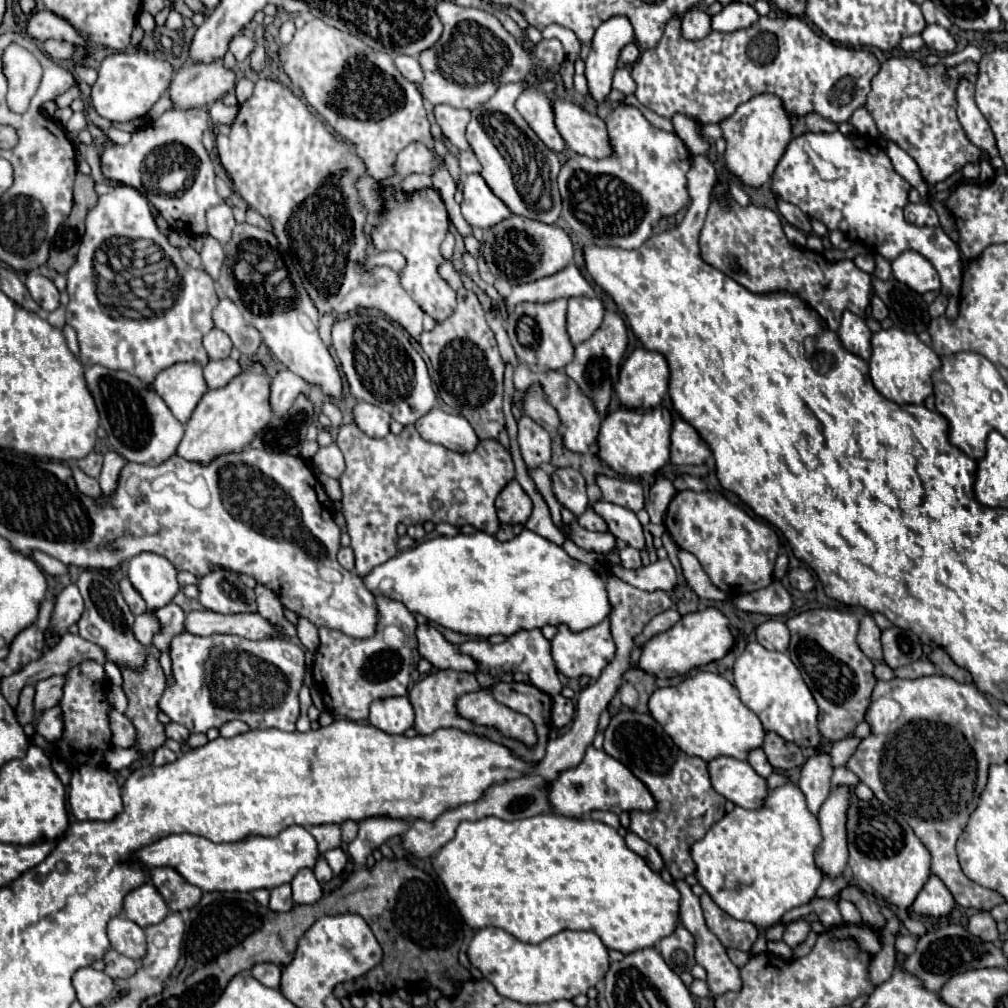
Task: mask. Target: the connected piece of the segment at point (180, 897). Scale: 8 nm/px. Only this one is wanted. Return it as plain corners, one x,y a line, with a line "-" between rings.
158,867
150,871
150,881
158,889
158,893
166,899
166,905
172,911
184,911
198,905
202,891
188,883
176,869

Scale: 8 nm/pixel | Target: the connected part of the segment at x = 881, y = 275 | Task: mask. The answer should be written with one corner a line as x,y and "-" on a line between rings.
876,255
876,271
874,271
874,277
878,277
878,279
888,279
890,275
892,275
890,261
886,261
884,257

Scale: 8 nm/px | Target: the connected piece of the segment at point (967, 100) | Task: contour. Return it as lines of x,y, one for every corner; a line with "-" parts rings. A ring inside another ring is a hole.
960,79
956,87
956,101
958,101
958,119
960,125
966,131
966,137
972,145
976,145
980,151
984,151
988,157
998,155
998,147
994,143
994,133
990,131
990,125
986,123
984,115
980,113
976,101
974,101
974,83
968,79

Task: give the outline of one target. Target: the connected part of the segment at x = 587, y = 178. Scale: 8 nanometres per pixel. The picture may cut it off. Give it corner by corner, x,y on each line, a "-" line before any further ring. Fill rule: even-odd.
630,105
616,107
606,117
606,125
614,147
614,155
606,159
590,159
584,155
574,155
562,165
558,173
558,187
562,195
562,217
570,225
570,229
582,237
584,245
638,249
644,241
648,241
660,217
674,215
690,201
686,191
686,171
690,169
692,155
678,135
652,127
636,107

